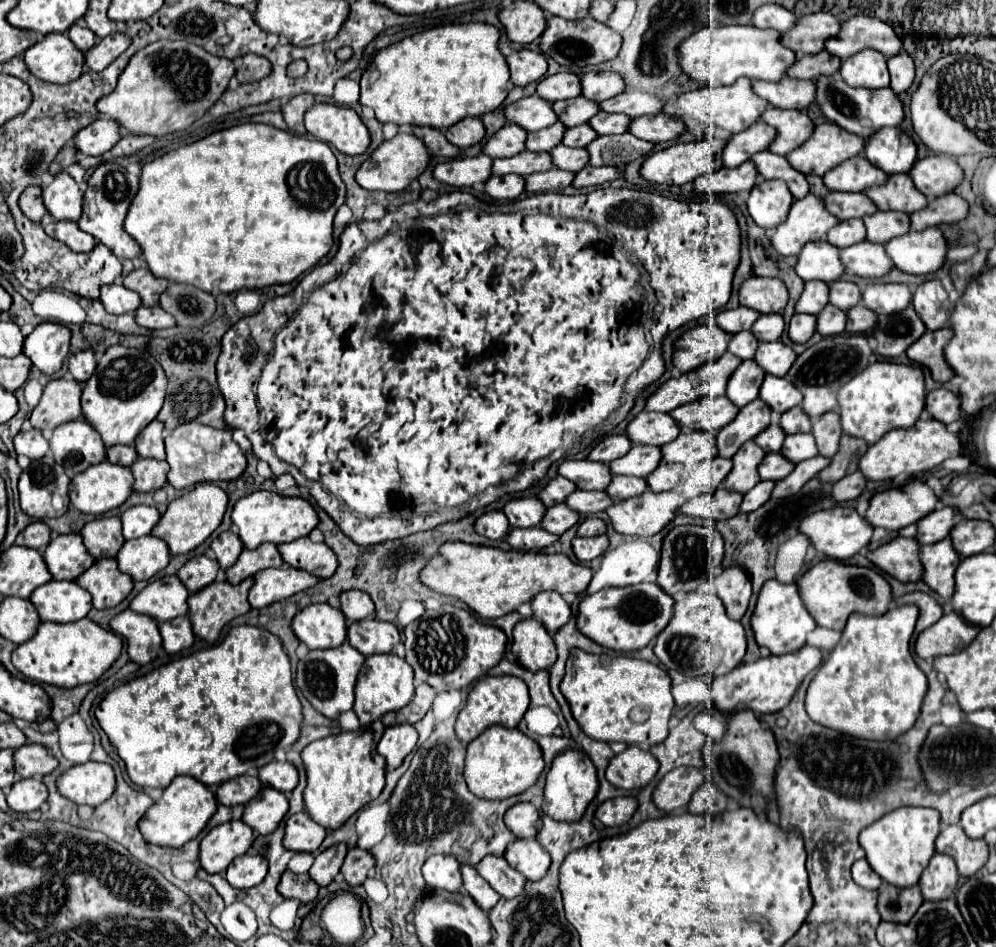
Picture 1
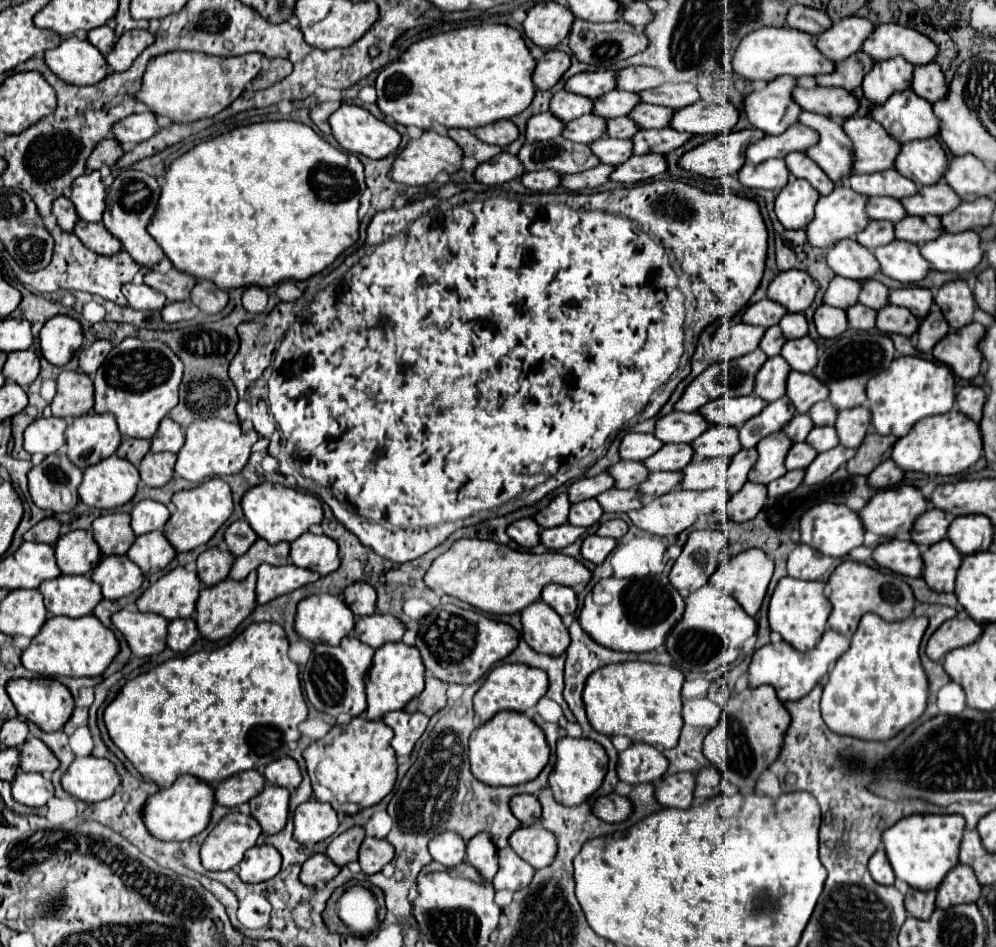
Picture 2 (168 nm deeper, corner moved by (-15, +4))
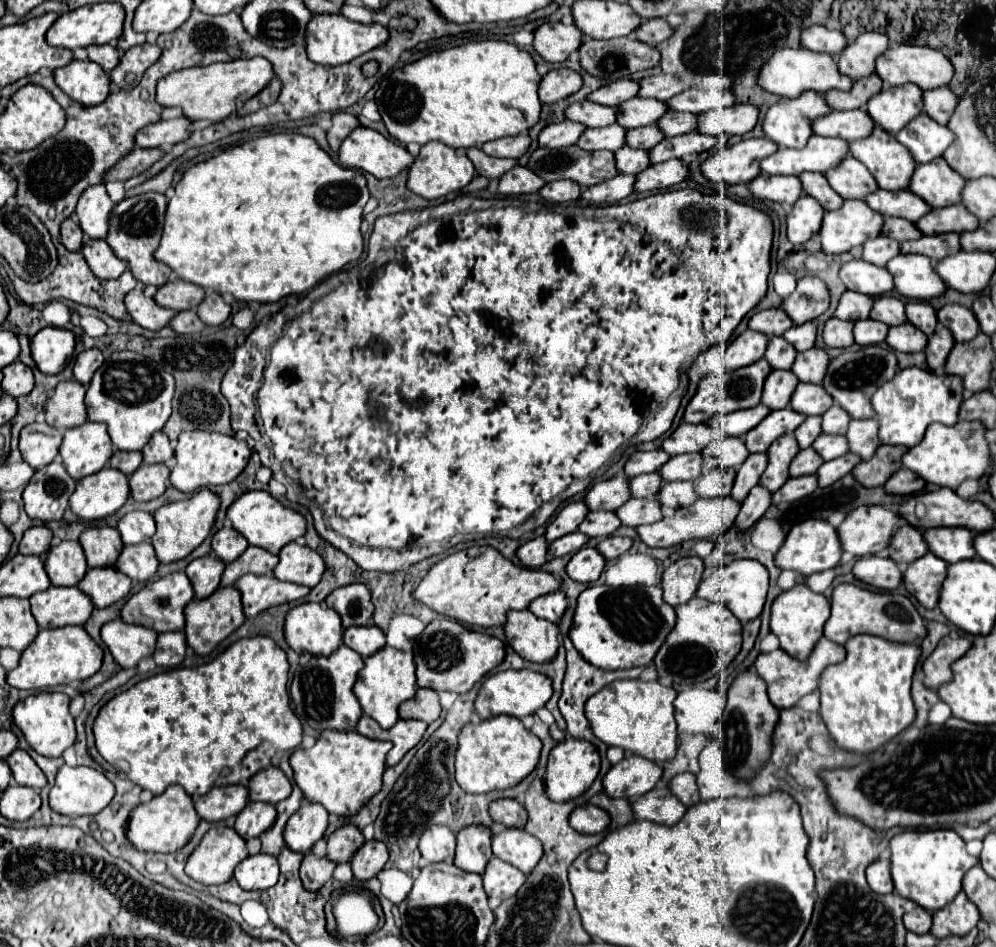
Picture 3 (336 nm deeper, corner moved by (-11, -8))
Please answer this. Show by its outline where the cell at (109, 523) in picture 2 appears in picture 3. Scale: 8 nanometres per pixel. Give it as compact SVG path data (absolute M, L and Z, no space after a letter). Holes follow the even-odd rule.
M88 528L80 534L80 544L86 552L88 568L116 566L116 560L124 548L120 532L116 528Z

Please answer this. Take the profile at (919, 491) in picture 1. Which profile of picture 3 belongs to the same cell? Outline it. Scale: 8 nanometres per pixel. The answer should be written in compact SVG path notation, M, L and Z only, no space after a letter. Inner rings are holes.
M858 506L838 526L844 552L854 556L878 554L888 548L902 516L884 506Z

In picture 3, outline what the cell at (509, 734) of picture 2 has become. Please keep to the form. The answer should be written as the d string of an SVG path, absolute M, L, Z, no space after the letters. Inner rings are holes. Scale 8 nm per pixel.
M494 716L480 724L468 724L458 736L456 750L456 782L464 792L484 794L494 790L506 790L520 784L528 774L534 772L542 742L514 716Z

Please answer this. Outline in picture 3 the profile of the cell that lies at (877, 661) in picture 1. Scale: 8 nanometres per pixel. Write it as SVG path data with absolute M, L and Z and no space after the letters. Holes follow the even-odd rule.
M872 634L852 636L844 646L848 652L846 660L822 672L820 716L840 748L870 754L906 730L916 718L910 684L920 646L890 642Z

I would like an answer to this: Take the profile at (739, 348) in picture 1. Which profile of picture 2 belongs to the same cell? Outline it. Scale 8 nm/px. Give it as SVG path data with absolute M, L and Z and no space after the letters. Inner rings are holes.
M772 326L766 330L766 334L760 342L760 348L766 352L766 356L776 356L776 354L780 354L784 342L786 342L786 338L784 338L782 330L778 326Z

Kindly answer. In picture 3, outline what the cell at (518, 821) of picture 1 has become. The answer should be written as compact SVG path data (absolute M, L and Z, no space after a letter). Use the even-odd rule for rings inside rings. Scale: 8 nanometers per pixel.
M508 798L496 800L490 806L490 816L494 822L506 828L524 828L524 824L528 822L526 808L518 800L508 800Z

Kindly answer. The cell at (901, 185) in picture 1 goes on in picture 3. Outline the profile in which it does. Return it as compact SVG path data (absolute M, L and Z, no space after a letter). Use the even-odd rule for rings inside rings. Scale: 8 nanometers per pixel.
M962 204L932 208L916 222L916 228L920 228L920 232L928 236L942 232L966 232L974 230L976 226L980 226L980 222Z

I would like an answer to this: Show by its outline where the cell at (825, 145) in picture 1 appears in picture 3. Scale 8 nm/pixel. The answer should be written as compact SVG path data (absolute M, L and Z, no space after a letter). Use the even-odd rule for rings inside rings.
M874 126L870 136L852 142L850 154L872 172L884 190L908 188L908 180L916 168L910 152L880 126Z

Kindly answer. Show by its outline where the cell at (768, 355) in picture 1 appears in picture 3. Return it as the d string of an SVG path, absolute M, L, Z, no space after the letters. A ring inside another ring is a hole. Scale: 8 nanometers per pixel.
M810 348L806 352L798 352L792 372L800 382L816 382L820 384L828 366L828 354L820 348Z

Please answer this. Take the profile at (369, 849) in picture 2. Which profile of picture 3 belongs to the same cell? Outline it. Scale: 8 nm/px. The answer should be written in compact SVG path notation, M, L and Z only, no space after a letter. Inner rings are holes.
M372 840L356 850L356 854L350 860L350 866L358 880L370 880L378 876L378 872L386 866L386 862L388 862L386 844Z

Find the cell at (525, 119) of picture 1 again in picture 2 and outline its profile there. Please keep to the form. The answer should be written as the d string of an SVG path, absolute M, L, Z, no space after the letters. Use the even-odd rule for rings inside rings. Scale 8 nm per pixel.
M568 90L556 92L552 98L552 104L550 104L550 112L560 116L560 120L564 120L564 122L580 118L584 114L590 114L592 110L594 110L594 102L590 98L572 94Z

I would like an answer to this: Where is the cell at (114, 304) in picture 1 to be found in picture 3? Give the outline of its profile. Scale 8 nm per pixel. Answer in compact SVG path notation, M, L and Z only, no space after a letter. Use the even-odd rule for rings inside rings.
M134 288L132 292L128 292L124 304L132 320L146 330L160 330L168 326L170 318L174 316L172 310L158 306L152 298L146 298L142 294L142 288Z

